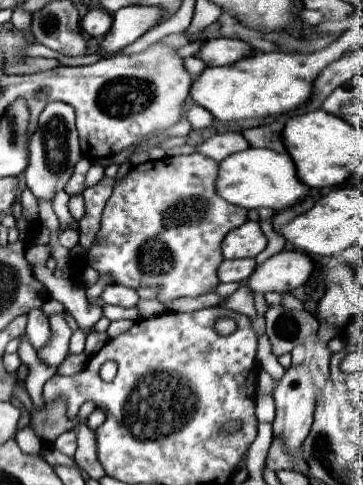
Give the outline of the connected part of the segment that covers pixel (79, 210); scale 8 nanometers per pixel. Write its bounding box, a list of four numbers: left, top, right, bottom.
[68,195,85,221]

